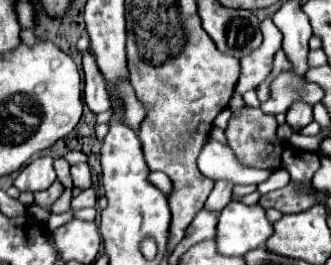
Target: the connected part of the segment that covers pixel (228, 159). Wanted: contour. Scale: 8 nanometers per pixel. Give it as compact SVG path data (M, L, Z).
M208 138L204 144L198 156L198 168L212 180L228 180L232 184L260 184L272 174L270 170L240 164L232 148L214 138Z

